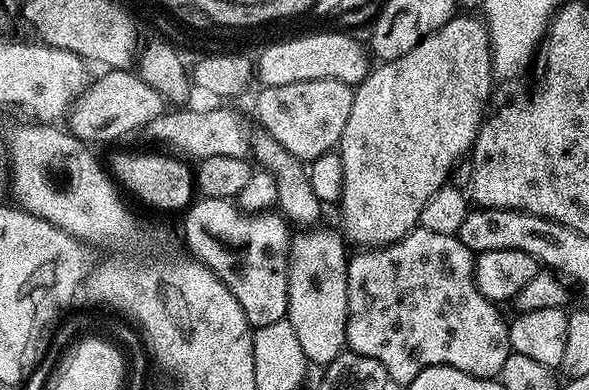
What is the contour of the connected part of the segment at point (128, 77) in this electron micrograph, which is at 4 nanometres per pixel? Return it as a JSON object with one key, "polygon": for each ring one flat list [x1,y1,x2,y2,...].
{"polygon":[[114,68,101,73,75,100,72,111,66,117,67,127,76,139,92,146,108,144,111,140,120,140,123,136,130,135,131,132,139,133,166,110,164,96,158,94,154,86,146,86,144,79,135,71]]}

